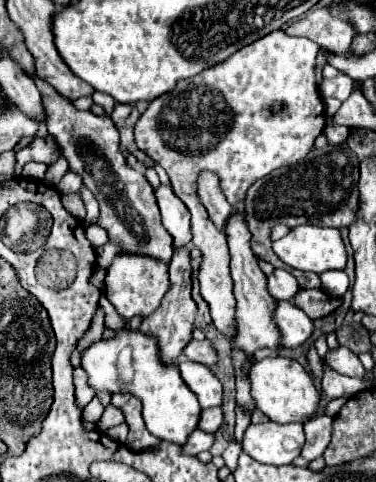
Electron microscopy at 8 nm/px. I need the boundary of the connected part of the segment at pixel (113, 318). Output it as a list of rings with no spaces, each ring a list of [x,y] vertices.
[[[102,293],[100,295],[98,304],[103,308],[106,327],[117,330],[125,325],[124,319],[117,313],[114,306],[107,299],[106,294]]]

